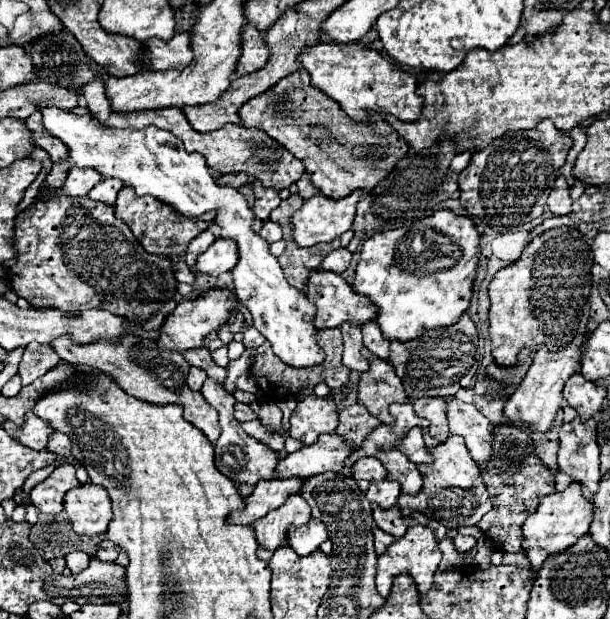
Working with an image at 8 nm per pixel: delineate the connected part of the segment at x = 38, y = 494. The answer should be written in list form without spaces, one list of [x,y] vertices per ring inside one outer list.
[[[69,463],[57,465],[57,469],[39,485],[35,485],[29,493],[31,505],[35,505],[41,513],[61,513],[63,511],[63,497],[69,489],[81,485],[75,477],[75,467]]]

